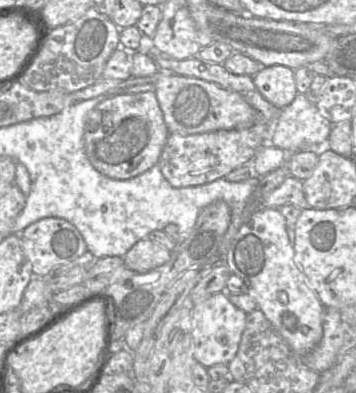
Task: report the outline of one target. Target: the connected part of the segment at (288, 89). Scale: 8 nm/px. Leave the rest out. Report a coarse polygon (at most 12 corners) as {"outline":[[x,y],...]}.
{"outline":[[265,66],[252,77],[280,109],[298,94],[292,68]]}

